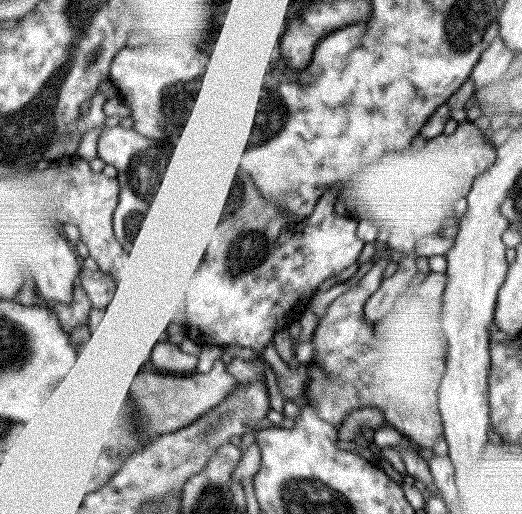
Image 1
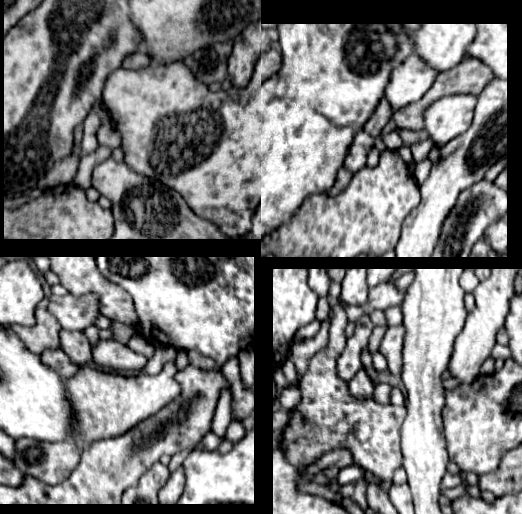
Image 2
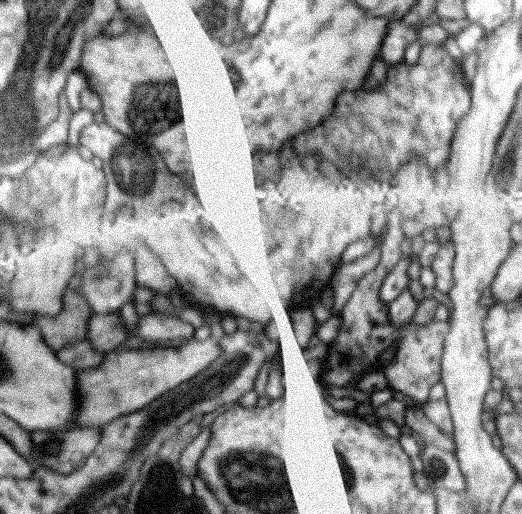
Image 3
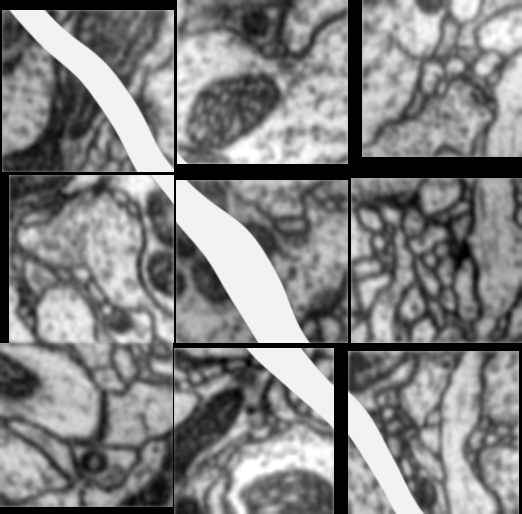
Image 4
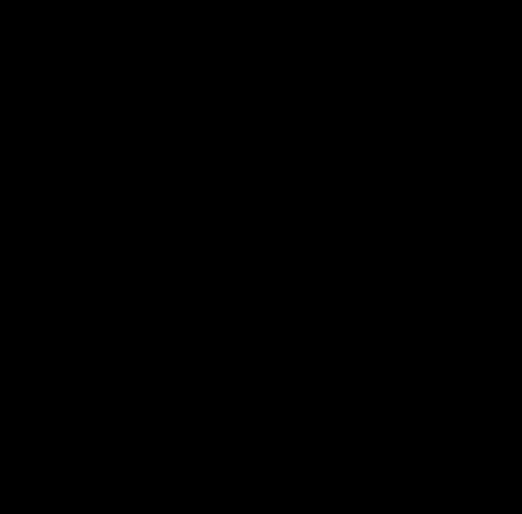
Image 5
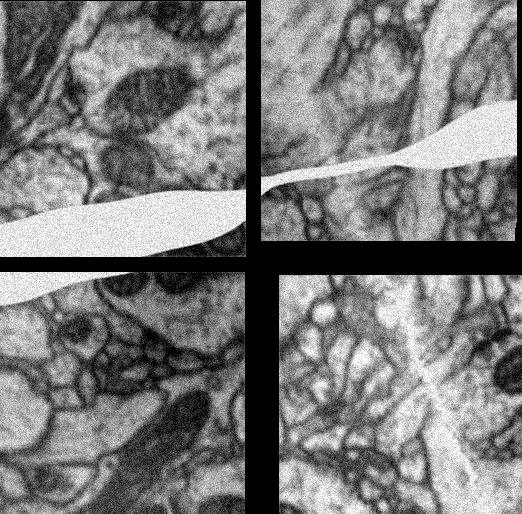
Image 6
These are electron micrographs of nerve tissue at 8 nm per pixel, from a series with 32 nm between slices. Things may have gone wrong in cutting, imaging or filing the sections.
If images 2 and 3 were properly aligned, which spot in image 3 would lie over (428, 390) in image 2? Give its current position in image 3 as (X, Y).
(473, 304)

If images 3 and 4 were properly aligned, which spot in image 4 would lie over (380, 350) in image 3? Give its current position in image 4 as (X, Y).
(395, 366)

